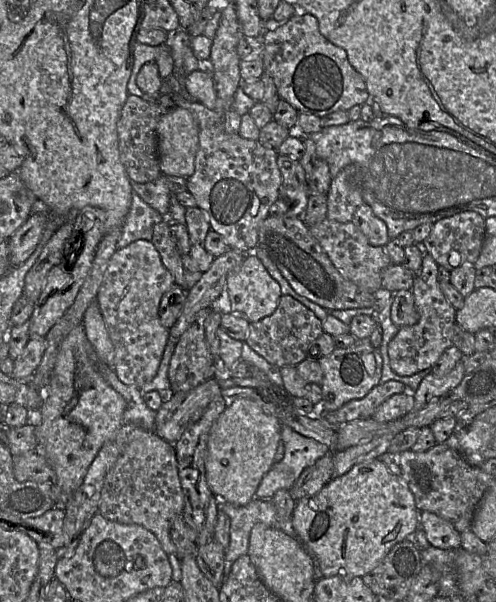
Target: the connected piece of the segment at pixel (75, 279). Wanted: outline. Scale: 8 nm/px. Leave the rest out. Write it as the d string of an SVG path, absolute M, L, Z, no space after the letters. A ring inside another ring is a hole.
M84 207L78 211L76 219L73 214L74 235L65 242L59 264L53 266L47 274L43 291L28 321L30 339L45 338L52 326L73 304L79 289L92 268L97 246L104 236L104 222L105 212L97 207Z

